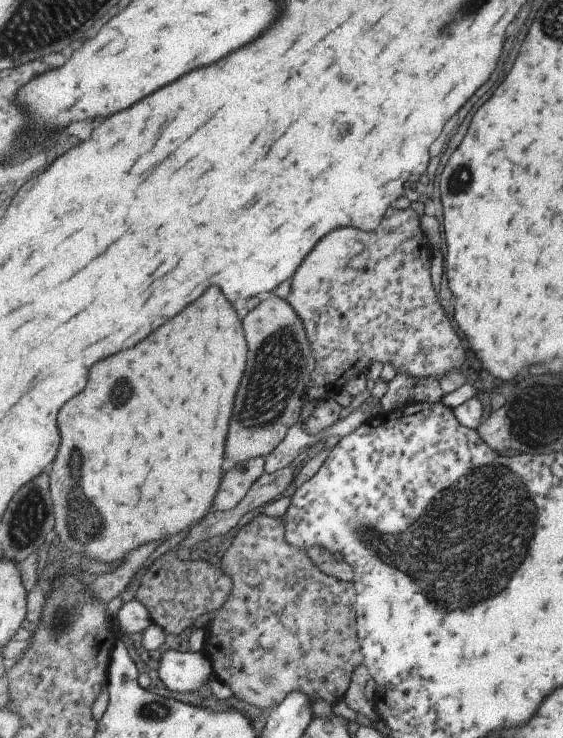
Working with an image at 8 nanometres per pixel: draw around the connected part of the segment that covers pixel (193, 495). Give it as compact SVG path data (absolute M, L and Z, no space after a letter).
M214 288L214 292L208 292L204 300L198 300L198 304L192 304L178 316L178 320L170 320L162 332L154 332L150 340L144 340L138 348L130 348L130 352L122 352L94 368L94 384L80 394L78 400L72 400L66 406L66 412L62 412L62 452L58 456L58 464L54 464L52 472L52 492L55 502L55 514L57 516L57 534L62 538L63 544L68 550L102 560L108 564L114 562L124 563L128 556L152 542L166 540L170 536L178 536L193 528L200 520L208 516L208 512L214 508L218 492L224 482L224 464L226 464L226 444L230 436L230 422L234 418L234 406L236 396L240 392L242 380L248 370L248 338L244 332L244 324L234 308L234 304L226 298L226 294L220 288Z

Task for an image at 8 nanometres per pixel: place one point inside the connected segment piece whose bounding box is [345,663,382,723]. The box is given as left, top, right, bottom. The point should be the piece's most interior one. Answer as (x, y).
(356, 700)

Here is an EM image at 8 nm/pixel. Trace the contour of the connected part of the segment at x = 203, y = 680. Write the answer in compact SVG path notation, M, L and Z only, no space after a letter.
M204 648L197 652L166 650L161 658L158 671L166 687L174 690L174 692L184 692L184 694L202 692L202 688L208 684L208 680L215 676L214 664L212 664L212 660Z

